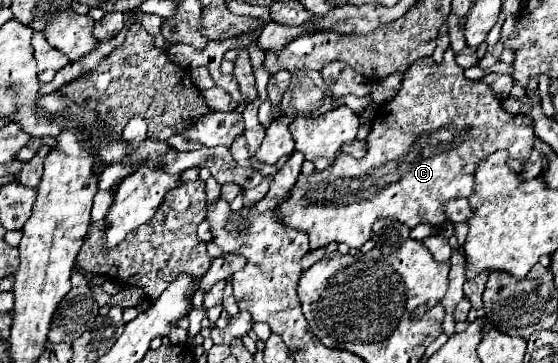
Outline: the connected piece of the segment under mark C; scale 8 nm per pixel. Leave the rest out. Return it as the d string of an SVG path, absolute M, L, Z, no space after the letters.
M447 49L441 63L435 63L431 57L415 61L409 73L405 73L403 87L395 99L377 109L377 117L373 119L371 133L367 137L367 155L355 159L339 153L325 171L317 171L311 177L301 175L291 193L291 201L279 209L279 217L283 217L285 225L307 231L311 237L311 249L319 249L331 241L359 249L369 241L371 225L381 217L399 219L407 227L415 227L419 223L439 227L447 221L443 201L451 197L471 197L475 165L479 165L485 155L505 149L509 153L509 169L519 173L523 169L523 161L527 161L533 151L533 139L535 133L531 117L511 117L505 113L501 103L493 95L489 97L489 91L483 89L481 81L471 81L463 75L463 69L455 63L453 49Z

